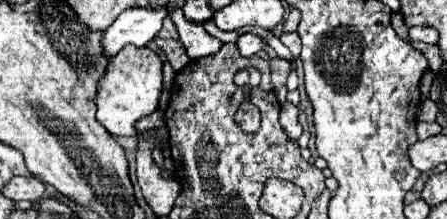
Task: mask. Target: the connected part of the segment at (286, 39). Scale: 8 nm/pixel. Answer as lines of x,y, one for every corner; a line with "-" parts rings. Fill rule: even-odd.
283,32
283,34
279,36
279,40
291,50
293,58
299,56
299,52
301,52
301,38
299,38
297,32

